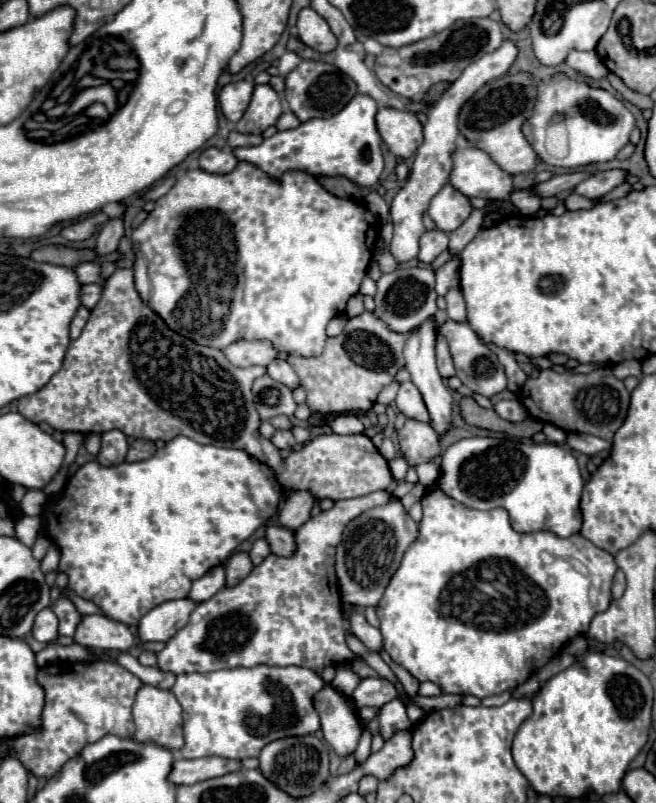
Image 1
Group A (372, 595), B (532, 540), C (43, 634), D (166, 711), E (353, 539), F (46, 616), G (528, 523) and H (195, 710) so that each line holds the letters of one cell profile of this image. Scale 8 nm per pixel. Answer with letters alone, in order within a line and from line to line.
A E
B
C F
D
G
H

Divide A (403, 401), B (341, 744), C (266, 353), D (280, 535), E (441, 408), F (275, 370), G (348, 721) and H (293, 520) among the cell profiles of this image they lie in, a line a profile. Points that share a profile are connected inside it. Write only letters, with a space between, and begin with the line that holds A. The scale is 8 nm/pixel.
A
B G
C
D
E
F
H

